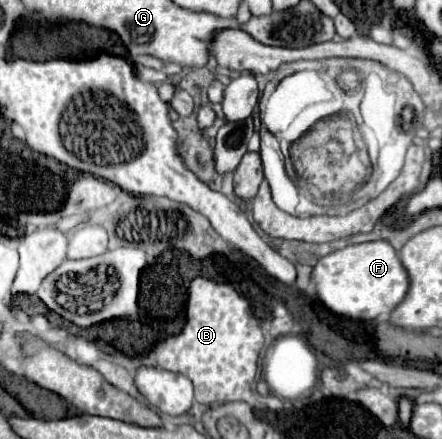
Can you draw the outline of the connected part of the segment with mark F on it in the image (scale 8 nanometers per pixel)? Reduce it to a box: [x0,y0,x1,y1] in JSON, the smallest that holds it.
[313,240,409,320]

